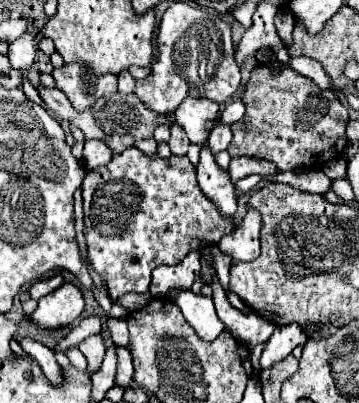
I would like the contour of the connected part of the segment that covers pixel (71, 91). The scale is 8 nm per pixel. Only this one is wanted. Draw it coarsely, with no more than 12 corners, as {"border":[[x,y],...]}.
{"border":[[80,62],[54,68],[56,88],[76,112],[116,92],[114,74],[96,76]]}

